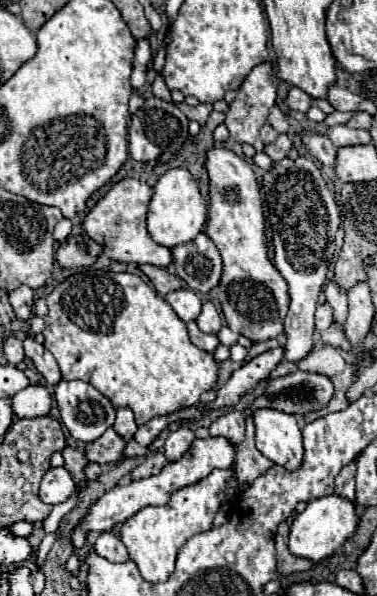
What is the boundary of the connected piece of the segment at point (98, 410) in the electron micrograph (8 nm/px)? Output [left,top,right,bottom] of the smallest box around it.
[55,380,115,444]

